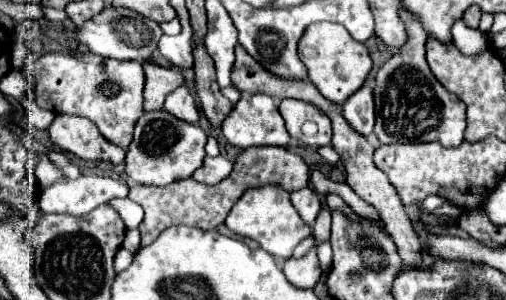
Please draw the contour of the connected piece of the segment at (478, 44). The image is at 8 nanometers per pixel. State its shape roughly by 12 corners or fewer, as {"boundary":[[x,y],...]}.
{"boundary":[[462,20],[452,26],[454,44],[466,56],[478,56],[488,48],[480,30],[470,30]]}

